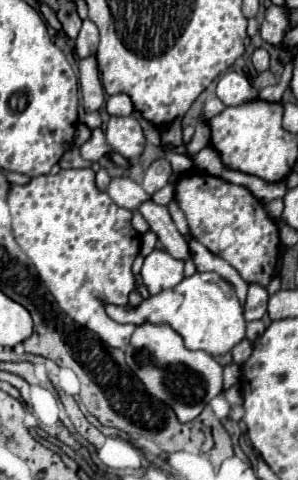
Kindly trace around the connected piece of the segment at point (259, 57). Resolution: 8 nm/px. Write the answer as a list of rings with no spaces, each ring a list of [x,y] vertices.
[[[257,48],[257,50],[253,52],[251,60],[253,60],[253,66],[255,66],[257,72],[263,72],[263,70],[269,68],[269,54],[267,54],[265,48]]]

